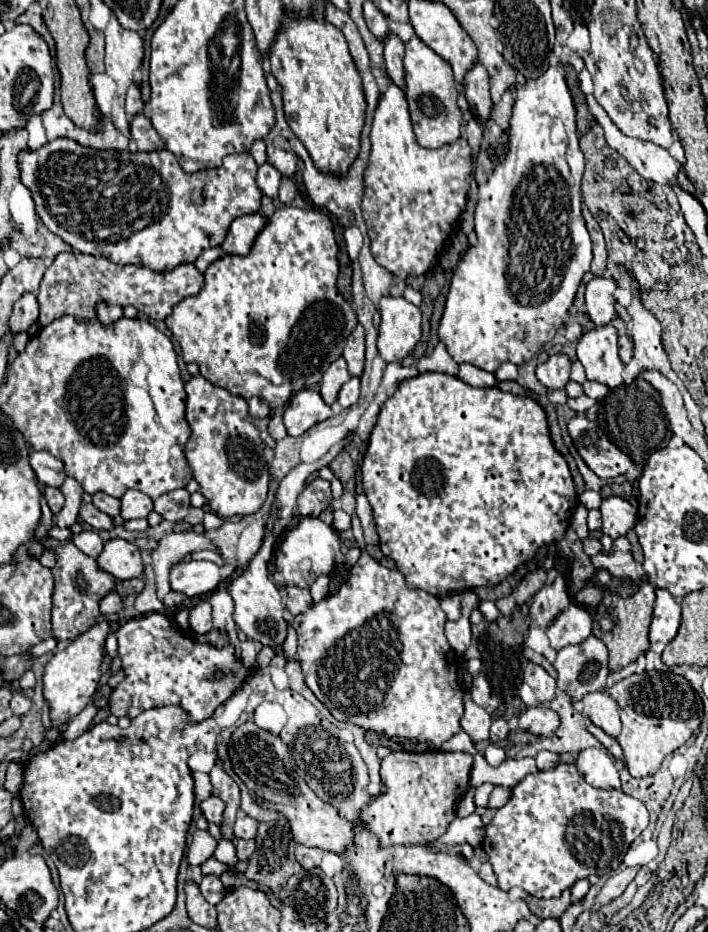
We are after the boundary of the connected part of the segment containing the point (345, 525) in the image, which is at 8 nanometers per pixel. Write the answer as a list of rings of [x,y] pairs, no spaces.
[[[336,509],[334,511],[334,521],[332,521],[332,527],[338,529],[338,531],[346,531],[350,529],[350,515],[342,509]]]

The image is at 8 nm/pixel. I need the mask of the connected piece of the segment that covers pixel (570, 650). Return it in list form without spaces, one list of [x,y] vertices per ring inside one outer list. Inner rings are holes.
[[[590,635],[580,645],[568,645],[558,651],[554,661],[558,671],[558,687],[576,701],[586,693],[600,691],[608,679],[608,649]]]

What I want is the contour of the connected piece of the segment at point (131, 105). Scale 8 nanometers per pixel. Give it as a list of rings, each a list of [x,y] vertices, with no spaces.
[[[132,83],[126,93],[126,113],[128,113],[128,117],[132,117],[136,113],[142,113],[142,109],[144,109],[144,103],[140,99],[140,87],[138,87],[138,83]]]

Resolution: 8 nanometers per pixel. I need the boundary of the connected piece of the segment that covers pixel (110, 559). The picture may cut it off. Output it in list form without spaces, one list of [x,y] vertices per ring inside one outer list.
[[[112,539],[104,543],[104,551],[98,557],[98,565],[120,581],[140,577],[144,569],[140,549],[124,539]]]

